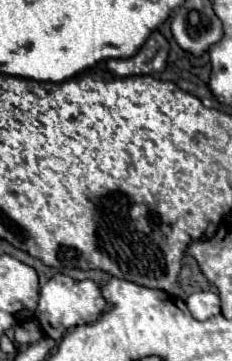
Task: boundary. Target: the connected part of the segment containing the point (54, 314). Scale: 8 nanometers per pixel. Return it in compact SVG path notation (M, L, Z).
M55 275L51 281L47 281L41 287L41 295L39 295L39 305L37 305L37 321L41 325L41 329L49 335L49 337L63 337L69 329L95 321L99 317L99 313L103 313L107 309L99 287L93 281L73 281L71 277L65 275Z

